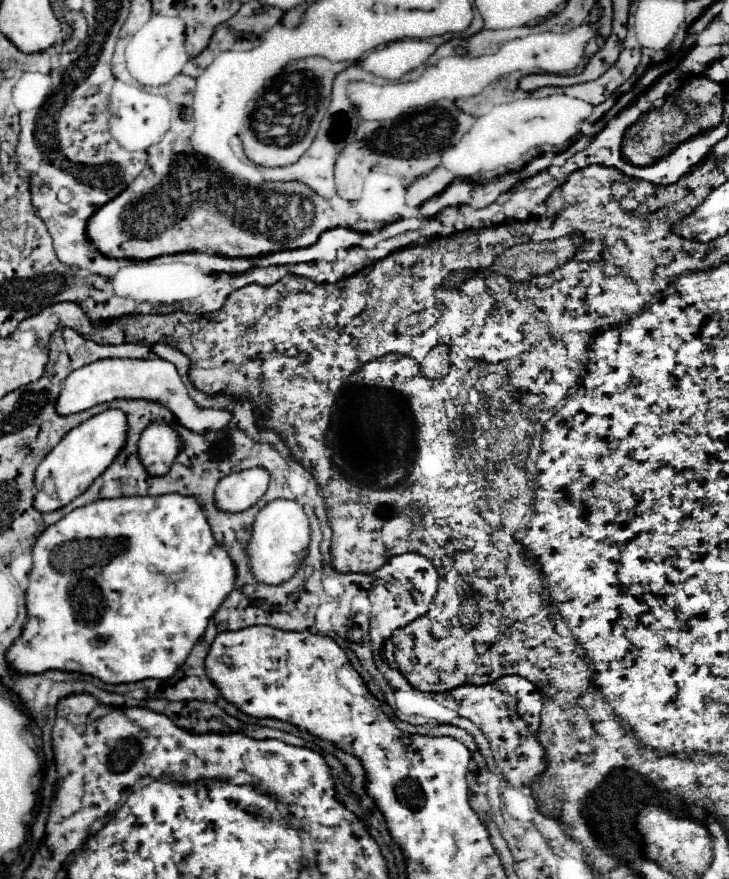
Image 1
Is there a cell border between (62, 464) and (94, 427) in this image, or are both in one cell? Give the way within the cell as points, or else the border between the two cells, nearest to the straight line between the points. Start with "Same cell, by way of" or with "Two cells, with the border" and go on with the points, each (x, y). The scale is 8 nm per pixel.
Same cell, by way of (87, 451)

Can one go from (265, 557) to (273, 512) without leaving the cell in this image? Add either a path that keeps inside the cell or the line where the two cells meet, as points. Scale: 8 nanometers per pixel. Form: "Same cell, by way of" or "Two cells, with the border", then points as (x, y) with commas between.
Same cell, by way of (267, 535)

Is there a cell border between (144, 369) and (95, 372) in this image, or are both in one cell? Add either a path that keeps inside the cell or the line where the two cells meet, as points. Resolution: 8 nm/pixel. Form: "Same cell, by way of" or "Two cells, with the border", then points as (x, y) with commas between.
Same cell, by way of (119, 379)

